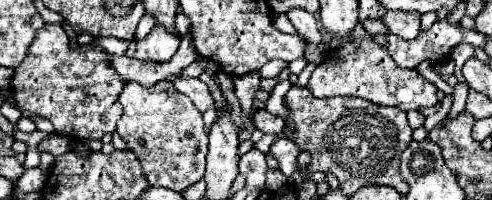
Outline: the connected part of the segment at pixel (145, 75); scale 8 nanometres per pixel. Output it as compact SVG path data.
M186 35L182 37L182 45L176 51L176 55L166 63L152 63L130 57L112 57L112 65L122 79L136 81L142 87L152 87L158 81L174 81L192 61L196 61L196 57L198 53L192 47L192 39L190 35Z

